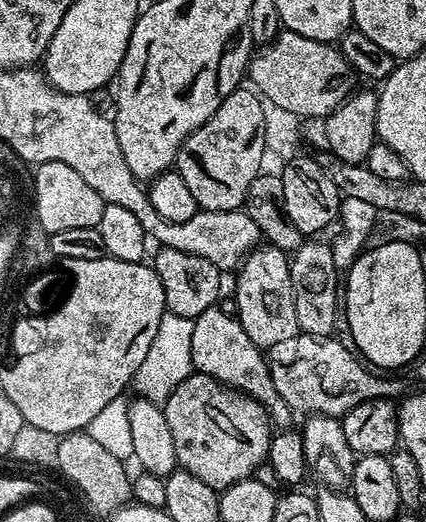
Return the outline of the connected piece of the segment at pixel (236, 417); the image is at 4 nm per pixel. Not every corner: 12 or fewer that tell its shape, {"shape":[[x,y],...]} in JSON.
{"shape":[[192,373],[162,404],[178,466],[222,489],[273,438],[267,408]]}

